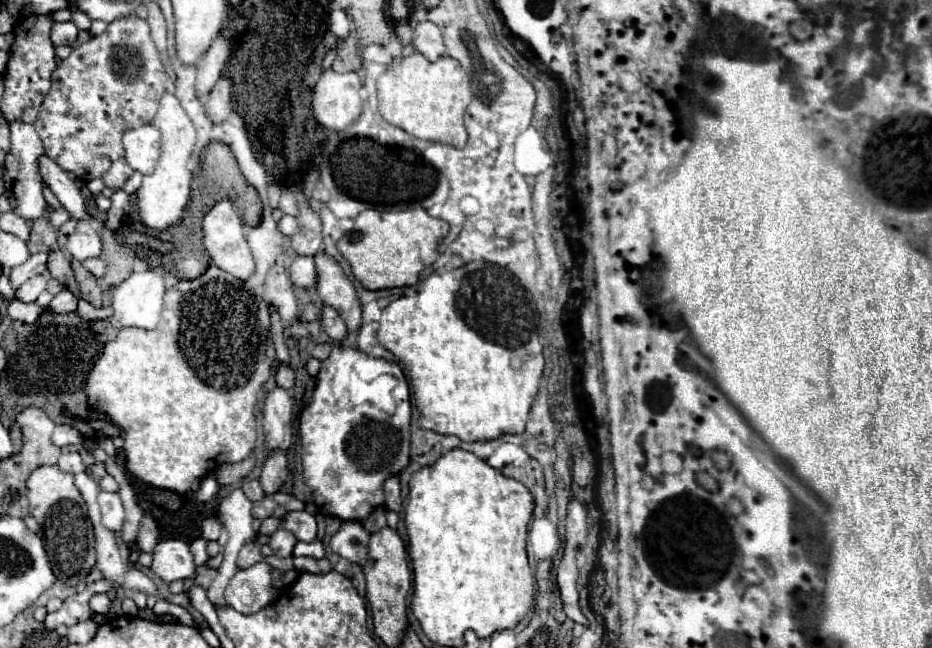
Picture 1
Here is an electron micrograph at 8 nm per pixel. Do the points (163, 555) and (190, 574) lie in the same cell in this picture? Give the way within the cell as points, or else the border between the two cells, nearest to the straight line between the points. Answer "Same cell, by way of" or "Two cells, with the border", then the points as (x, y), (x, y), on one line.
Same cell, by way of (176, 566)

